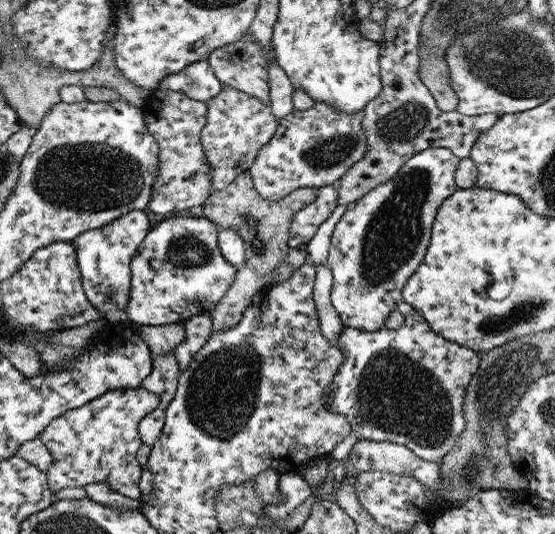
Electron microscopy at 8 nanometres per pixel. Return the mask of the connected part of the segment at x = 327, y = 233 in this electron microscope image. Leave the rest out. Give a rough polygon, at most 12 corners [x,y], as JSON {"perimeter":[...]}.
{"perimeter":[[341,206],[305,245],[308,264],[327,266],[331,235],[344,212]]}

